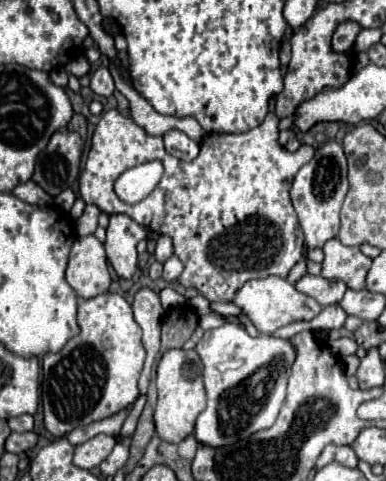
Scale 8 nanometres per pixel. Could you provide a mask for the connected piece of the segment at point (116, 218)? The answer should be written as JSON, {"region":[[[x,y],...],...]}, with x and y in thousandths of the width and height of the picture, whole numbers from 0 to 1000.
{"region":[[[288,445],[277,470],[272,520],[303,574],[334,582],[355,561],[355,507],[376,495],[376,470],[339,457],[329,445]]]}

